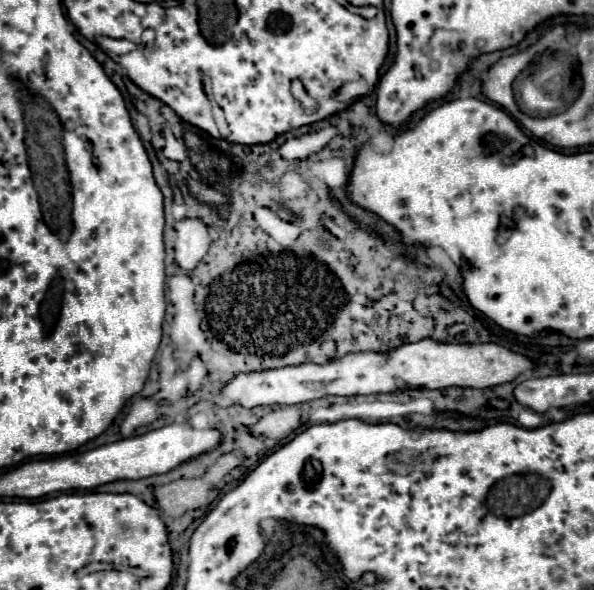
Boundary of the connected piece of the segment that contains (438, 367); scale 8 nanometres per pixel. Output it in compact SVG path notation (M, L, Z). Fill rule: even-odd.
M424 338L412 344L402 344L388 352L350 352L338 360L330 360L326 364L298 364L298 366L284 366L274 370L260 370L260 372L246 372L234 376L228 384L222 386L220 398L228 400L230 404L238 404L242 408L256 408L256 406L272 406L272 404L302 404L308 400L316 400L322 396L356 396L356 394L388 394L398 390L416 390L416 388L490 388L498 384L512 382L520 374L534 370L536 364L524 356L516 354L500 344L484 342L484 344L446 344L436 342L432 338Z

